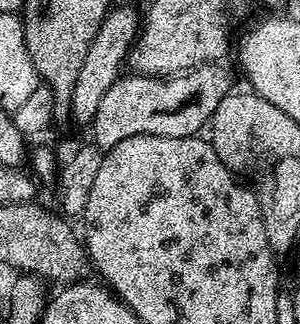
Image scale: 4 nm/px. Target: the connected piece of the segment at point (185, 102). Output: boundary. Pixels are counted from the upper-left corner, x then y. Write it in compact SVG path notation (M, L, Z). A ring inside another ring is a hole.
M212 63L199 65L195 69L188 69L178 75L165 77L140 77L138 75L123 75L118 81L105 91L97 106L97 115L93 122L95 129L94 144L106 151L121 143L121 139L129 139L137 135L157 135L158 137L193 137L200 132L199 128L206 126L211 116L217 110L221 99L225 99L232 92L231 77L222 69L222 64Z

